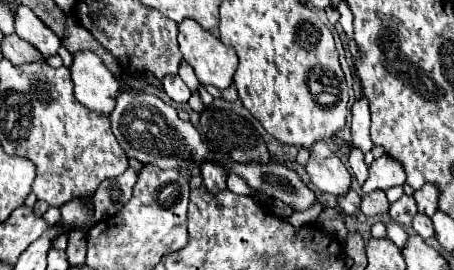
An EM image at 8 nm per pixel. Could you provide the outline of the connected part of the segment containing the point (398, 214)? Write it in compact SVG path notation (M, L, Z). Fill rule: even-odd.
M401 196L395 204L391 204L391 210L389 210L389 216L397 222L397 224L411 224L413 216L417 214L417 204L415 204L415 198L413 196Z

